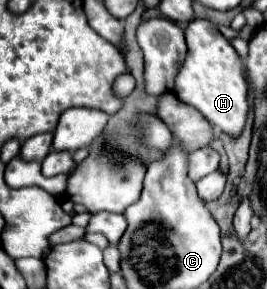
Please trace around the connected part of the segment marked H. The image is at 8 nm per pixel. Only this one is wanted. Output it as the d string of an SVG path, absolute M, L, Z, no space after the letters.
M193 19L187 29L185 29L185 39L187 39L187 57L185 57L185 63L181 65L179 73L177 73L177 79L175 79L175 95L195 107L215 129L227 133L229 137L239 137L239 133L243 131L245 127L245 121L247 121L247 113L249 113L249 83L247 83L247 77L245 77L245 65L241 61L241 57L237 55L237 51L233 49L233 45L219 33L217 25L207 21L207 19Z

